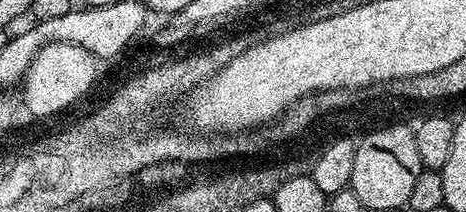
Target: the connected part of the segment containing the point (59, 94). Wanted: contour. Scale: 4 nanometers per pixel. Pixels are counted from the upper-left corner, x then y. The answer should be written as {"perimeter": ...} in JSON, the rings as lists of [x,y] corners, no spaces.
{"perimeter":[[[45,44],[35,53],[19,90],[25,98],[25,107],[33,115],[57,115],[64,107],[81,99],[97,79],[98,60],[79,45]]]}

